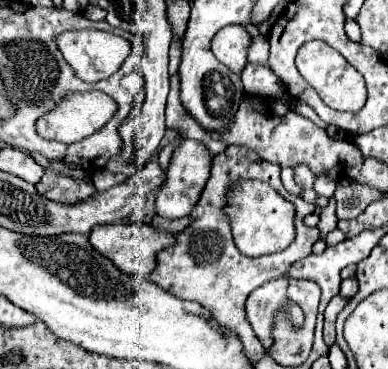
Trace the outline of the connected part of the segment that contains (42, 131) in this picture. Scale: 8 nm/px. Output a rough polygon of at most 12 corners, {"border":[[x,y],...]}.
{"border":[[69,92],[37,118],[37,134],[79,142],[113,118],[105,92]]}

